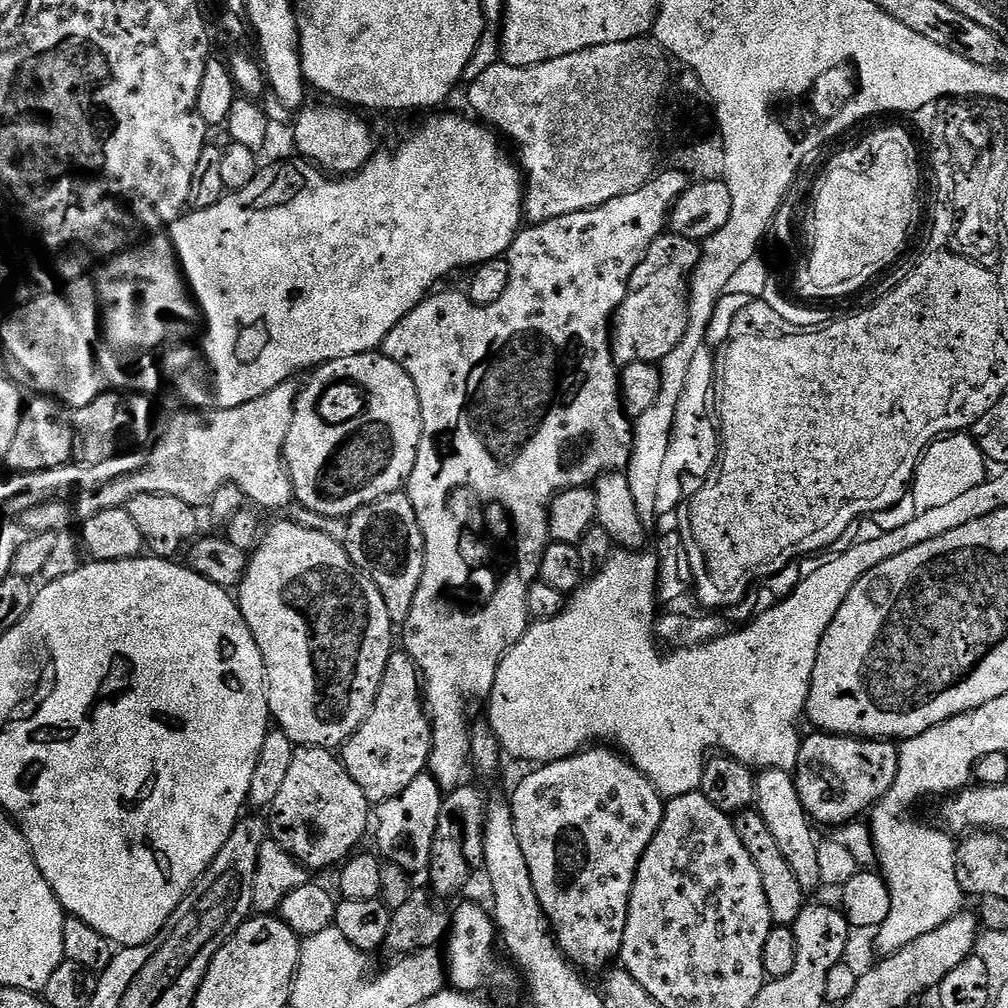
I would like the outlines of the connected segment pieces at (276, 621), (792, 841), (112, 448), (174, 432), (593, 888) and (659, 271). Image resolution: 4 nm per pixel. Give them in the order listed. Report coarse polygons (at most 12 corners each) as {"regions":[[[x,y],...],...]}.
{"regions":[[[285,518],[238,587],[297,746],[364,725],[394,625],[343,543]],[[761,771],[755,811],[802,890],[818,874],[818,835],[792,772]],[[101,392],[79,409],[75,455],[97,464],[152,428],[153,401]],[[298,384],[233,408],[184,410],[139,471],[18,520],[83,526],[138,494],[207,509],[233,484],[293,503],[284,447]],[[589,746],[510,795],[538,902],[584,970],[619,957],[662,822]],[[697,241],[652,243],[612,318],[617,365],[659,365],[688,329]]]}

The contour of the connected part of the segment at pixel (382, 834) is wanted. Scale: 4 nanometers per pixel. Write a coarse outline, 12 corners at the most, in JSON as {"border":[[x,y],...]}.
{"border":[[430,774],[374,812],[379,855],[427,873],[445,793]]}

